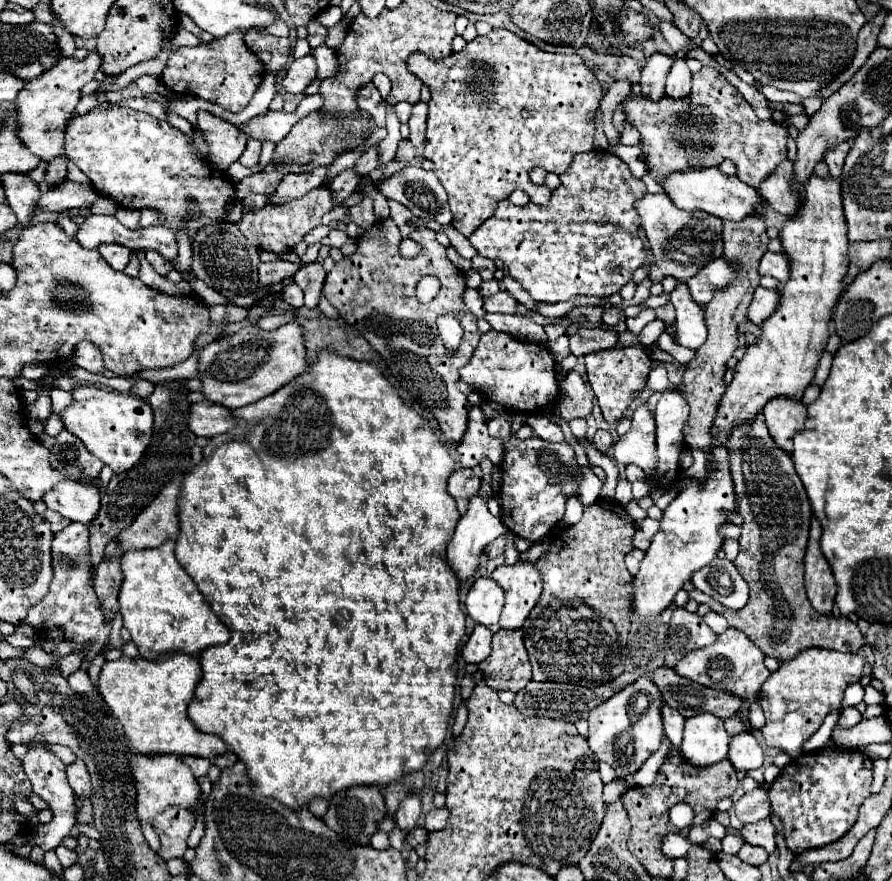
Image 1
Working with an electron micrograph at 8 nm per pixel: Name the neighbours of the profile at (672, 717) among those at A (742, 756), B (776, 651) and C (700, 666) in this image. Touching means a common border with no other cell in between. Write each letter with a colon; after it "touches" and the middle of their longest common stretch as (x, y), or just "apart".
A: apart
B: apart
C: apart

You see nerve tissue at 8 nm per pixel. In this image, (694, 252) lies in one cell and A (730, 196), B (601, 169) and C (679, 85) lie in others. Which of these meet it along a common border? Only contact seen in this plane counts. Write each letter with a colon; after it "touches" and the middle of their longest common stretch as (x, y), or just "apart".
A: touches (691, 210)
B: touches (636, 209)
C: apart

